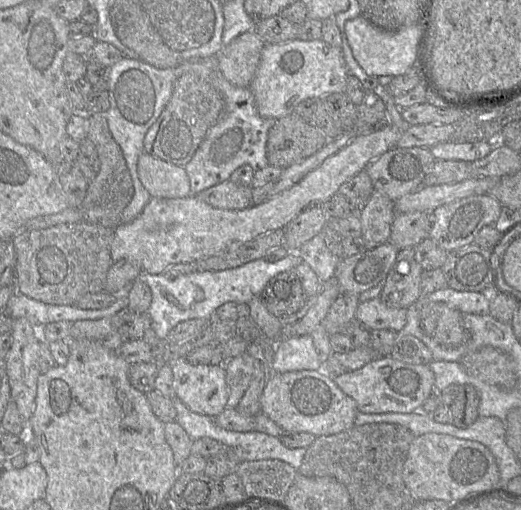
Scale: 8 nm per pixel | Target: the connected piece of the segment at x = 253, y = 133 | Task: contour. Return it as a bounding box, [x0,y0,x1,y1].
[185,56,276,195]

